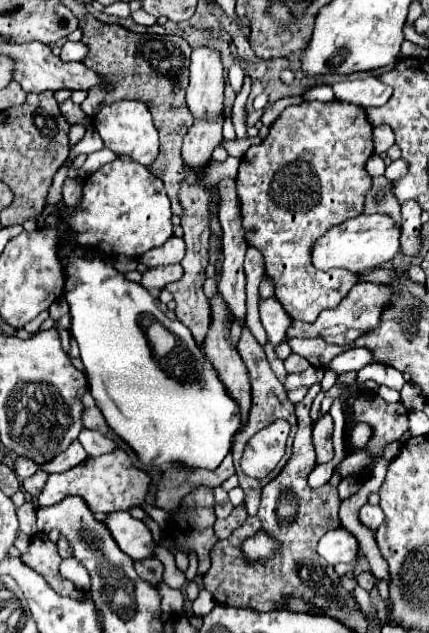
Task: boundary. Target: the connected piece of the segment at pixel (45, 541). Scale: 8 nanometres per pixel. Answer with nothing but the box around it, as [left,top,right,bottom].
[21,532,85,600]

